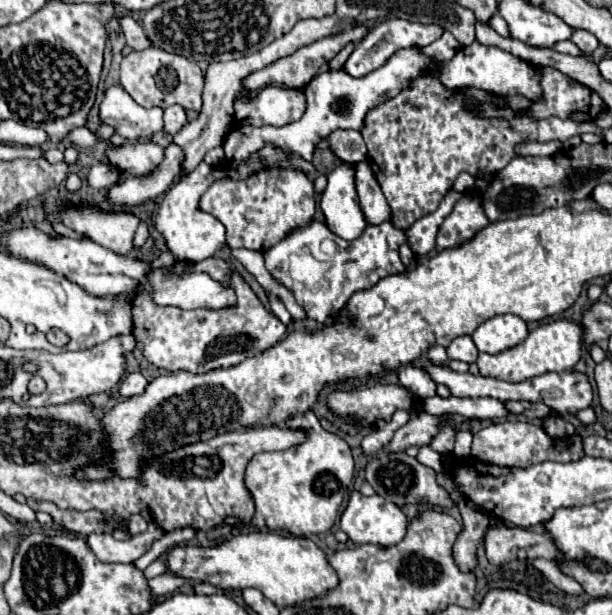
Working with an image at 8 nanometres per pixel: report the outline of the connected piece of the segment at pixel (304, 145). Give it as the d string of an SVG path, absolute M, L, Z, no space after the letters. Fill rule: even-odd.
M406 48L396 52L382 68L370 72L364 78L352 78L344 70L338 70L338 72L326 70L314 76L312 82L304 88L308 108L298 122L286 124L284 128L252 128L248 124L234 128L224 140L226 162L230 168L238 168L242 162L248 162L250 156L260 152L264 146L280 148L286 156L298 156L310 162L318 140L326 138L336 128L360 130L368 110L372 110L382 100L388 100L388 96L396 96L396 92L400 92L416 76L420 76L424 68L436 68L436 64L432 64L432 60L428 60L418 48Z

